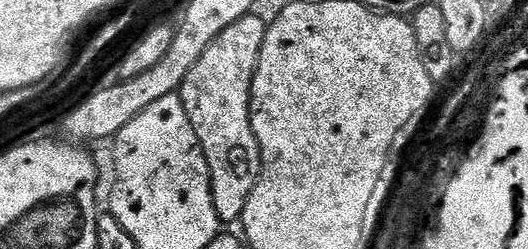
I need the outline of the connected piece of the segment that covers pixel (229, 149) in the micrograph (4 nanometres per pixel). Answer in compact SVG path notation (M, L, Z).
M255 16L229 23L229 27L205 47L205 55L193 63L193 71L185 75L178 91L185 115L189 115L193 131L197 131L205 163L209 163L213 207L217 207L217 215L223 223L238 222L242 218L245 203L249 203L249 195L253 195L253 187L259 180L259 144L251 126L251 88L268 22Z

